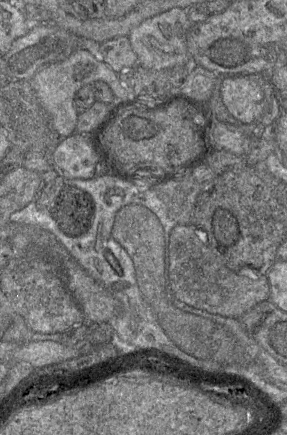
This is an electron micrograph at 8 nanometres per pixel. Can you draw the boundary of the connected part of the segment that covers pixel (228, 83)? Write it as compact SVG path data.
M219 75L219 76L223 76L223 80L221 83L221 99L222 99L224 106L228 110L228 112L235 119L237 119L238 121L240 121L243 124L252 124L252 123L255 123L256 121L258 121L260 119L260 117L262 116L263 109L264 109L264 89L251 77L252 75Z

